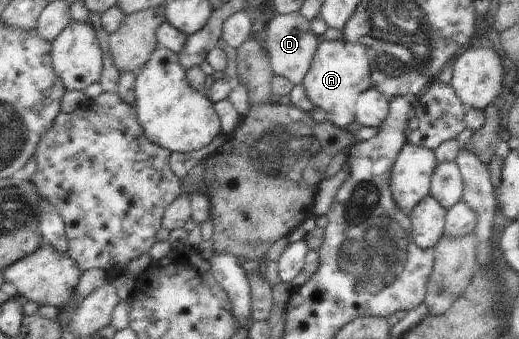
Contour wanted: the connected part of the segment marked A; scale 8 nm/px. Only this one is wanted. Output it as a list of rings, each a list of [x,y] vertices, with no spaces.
[[[343,36],[336,41],[321,42],[313,57],[308,73],[303,79],[302,85],[306,88],[307,98],[315,107],[323,108],[326,112],[326,120],[339,128],[347,129],[351,122],[355,120],[358,96],[372,87],[370,62],[366,52],[367,47],[364,44],[346,41]]]

